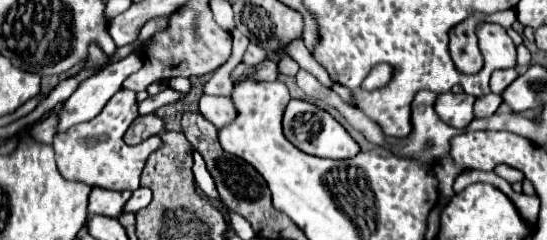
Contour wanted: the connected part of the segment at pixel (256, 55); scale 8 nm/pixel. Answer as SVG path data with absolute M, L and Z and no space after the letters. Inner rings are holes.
M250 43L245 54L242 57L242 62L247 65L258 64L267 57L265 50L263 50L261 46L257 46L257 44L253 43ZM245 54L249 54L249 56L247 56L247 60L245 60Z

